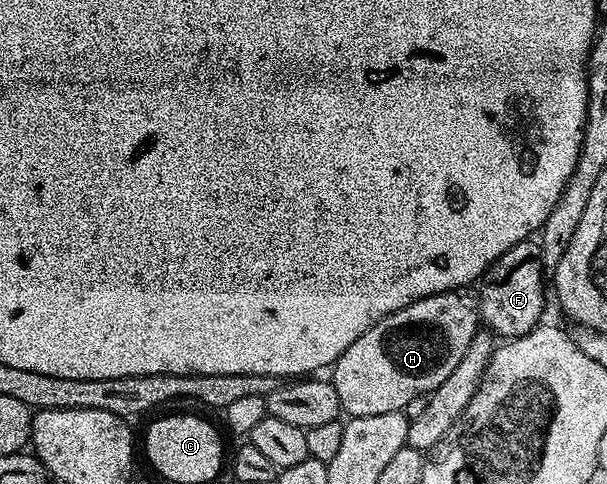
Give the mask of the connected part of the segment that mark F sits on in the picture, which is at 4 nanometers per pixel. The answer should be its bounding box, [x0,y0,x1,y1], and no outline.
[477,239,547,339]

